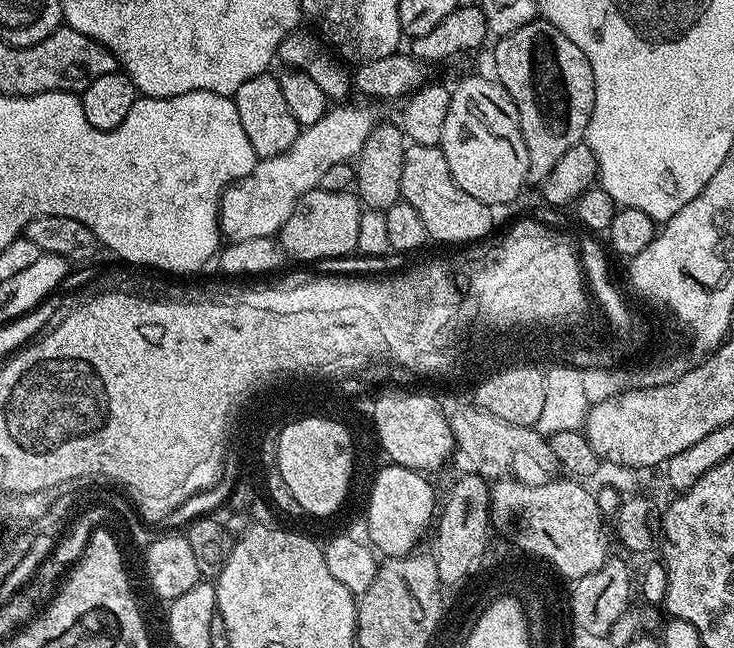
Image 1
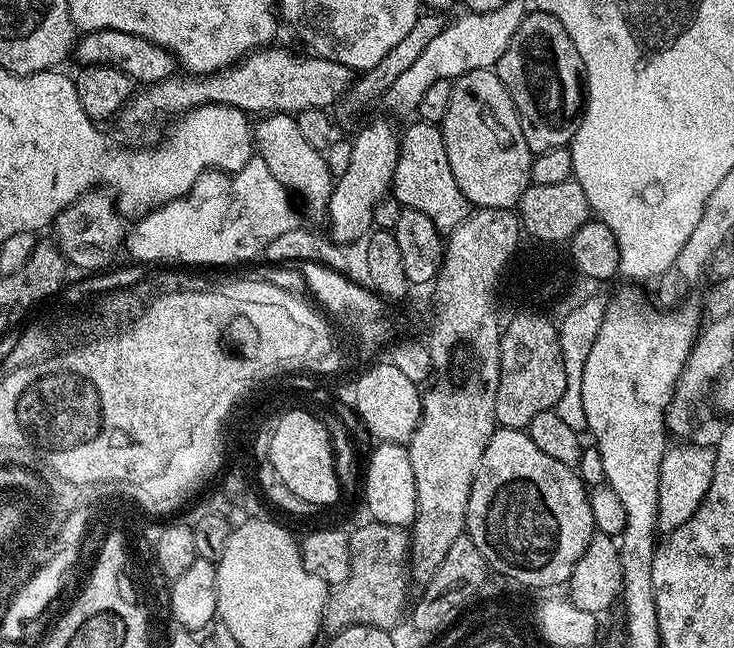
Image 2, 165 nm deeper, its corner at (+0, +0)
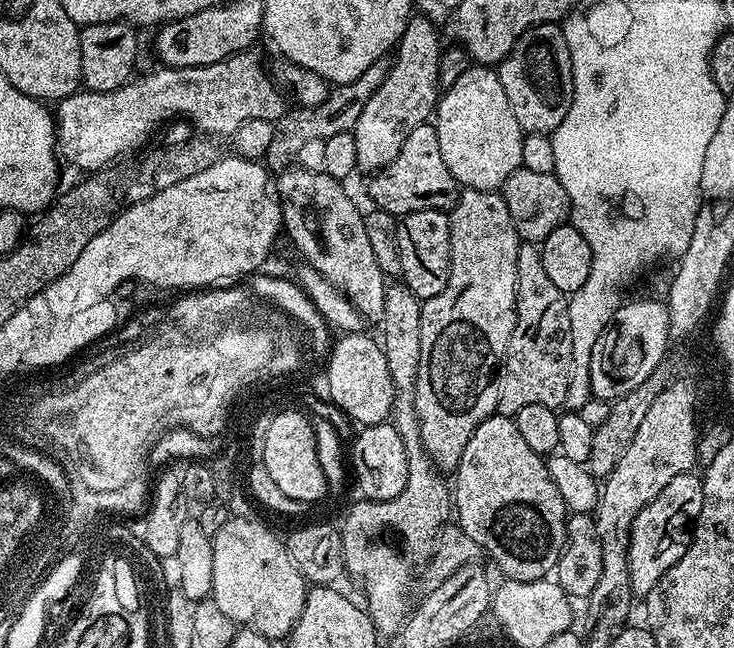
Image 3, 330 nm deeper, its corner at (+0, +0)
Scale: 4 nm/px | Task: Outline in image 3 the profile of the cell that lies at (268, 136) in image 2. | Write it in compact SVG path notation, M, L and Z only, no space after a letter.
M289 166L279 173L278 195L282 213L282 228L292 239L292 244L304 255L303 259L311 264L318 274L322 274L335 288L344 293L352 305L360 311L365 321L383 321L384 290L386 277L378 258L374 258L374 249L370 247L370 238L366 234L365 213L352 201L345 185L325 172L314 172L299 166Z

